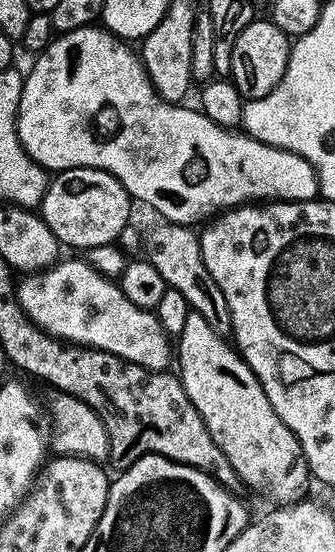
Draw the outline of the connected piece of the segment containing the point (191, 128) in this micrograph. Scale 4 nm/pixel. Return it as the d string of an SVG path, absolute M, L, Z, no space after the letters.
M88 26L86 28L74 28L72 32L56 35L45 51L34 57L35 65L31 73L26 73L21 90L21 102L19 103L19 117L17 118L17 134L21 138L21 146L42 168L52 173L63 172L67 168L96 168L113 174L125 186L125 190L131 195L132 201L148 204L155 212L160 212L167 222L172 225L195 226L198 220L206 221L216 214L229 208L246 206L252 202L294 202L296 200L313 200L319 196L319 179L309 162L289 150L281 150L277 146L263 144L254 140L242 130L228 131L217 122L207 119L199 110L183 108L182 103L170 104L168 100L155 93L155 87L151 79L147 77L147 71L143 69L143 61L139 59L136 49L130 43L124 42L118 36L108 32L102 26Z

